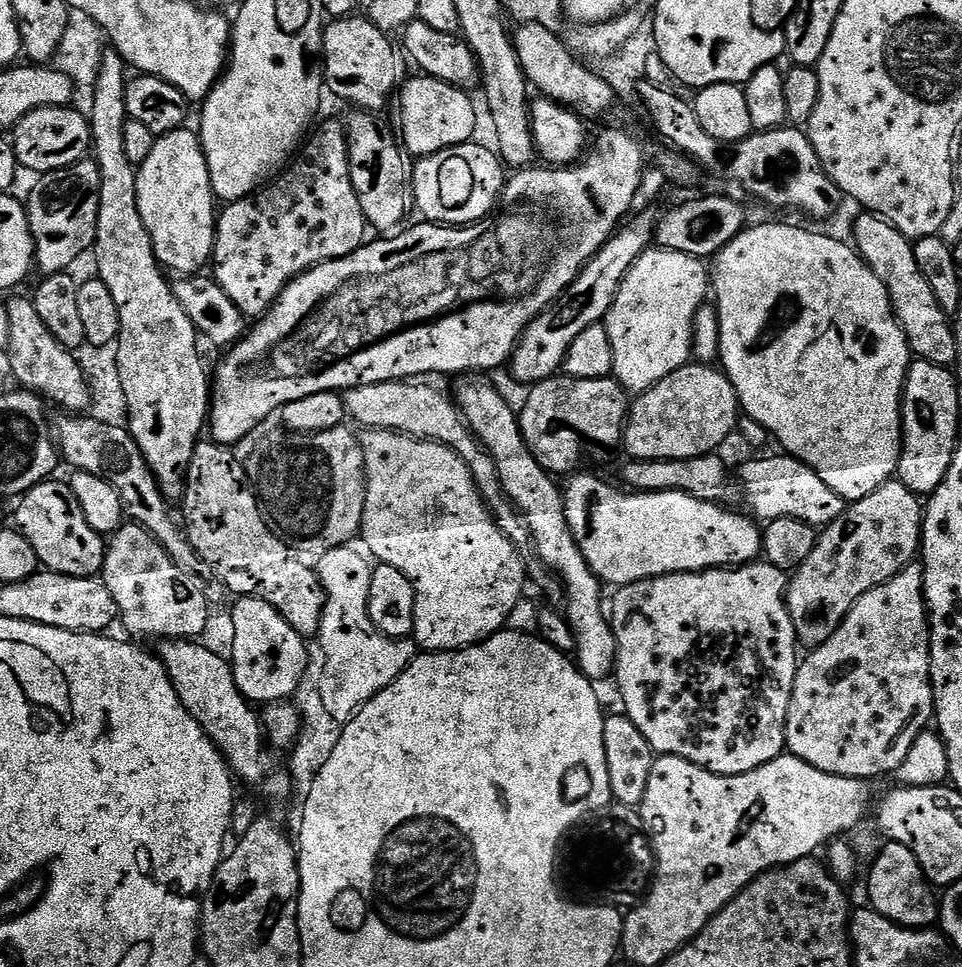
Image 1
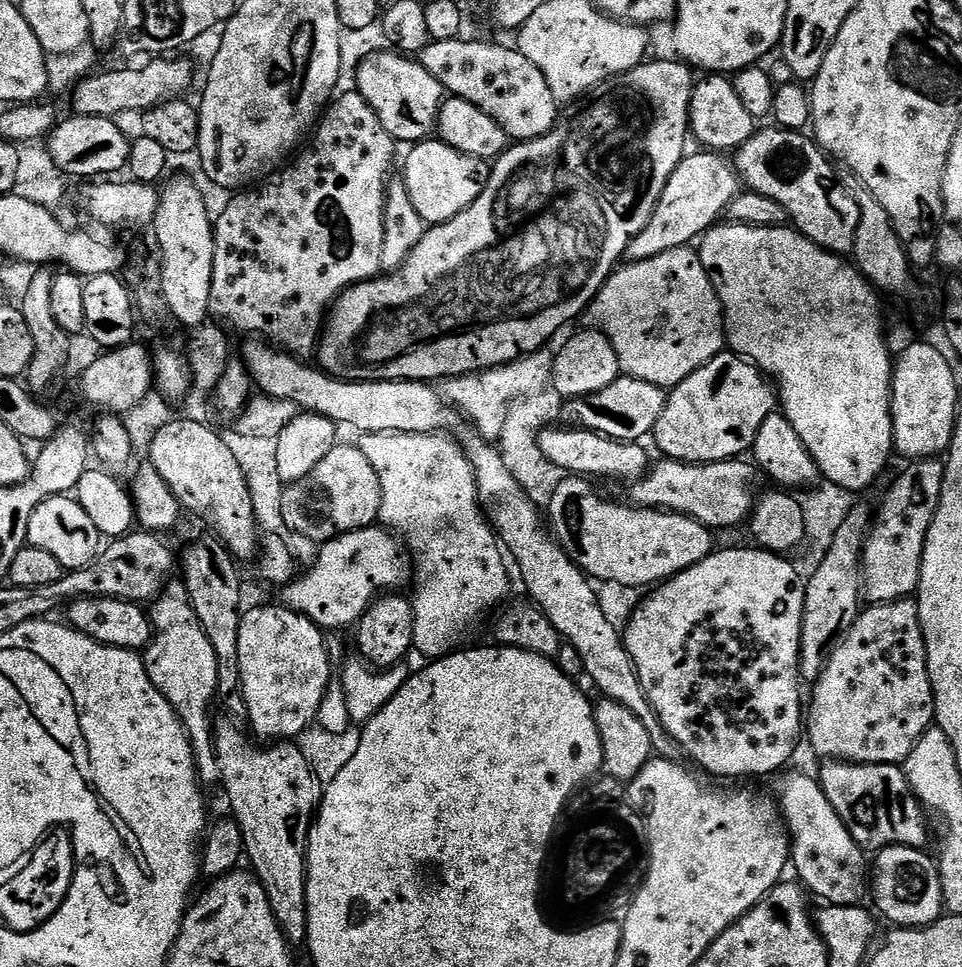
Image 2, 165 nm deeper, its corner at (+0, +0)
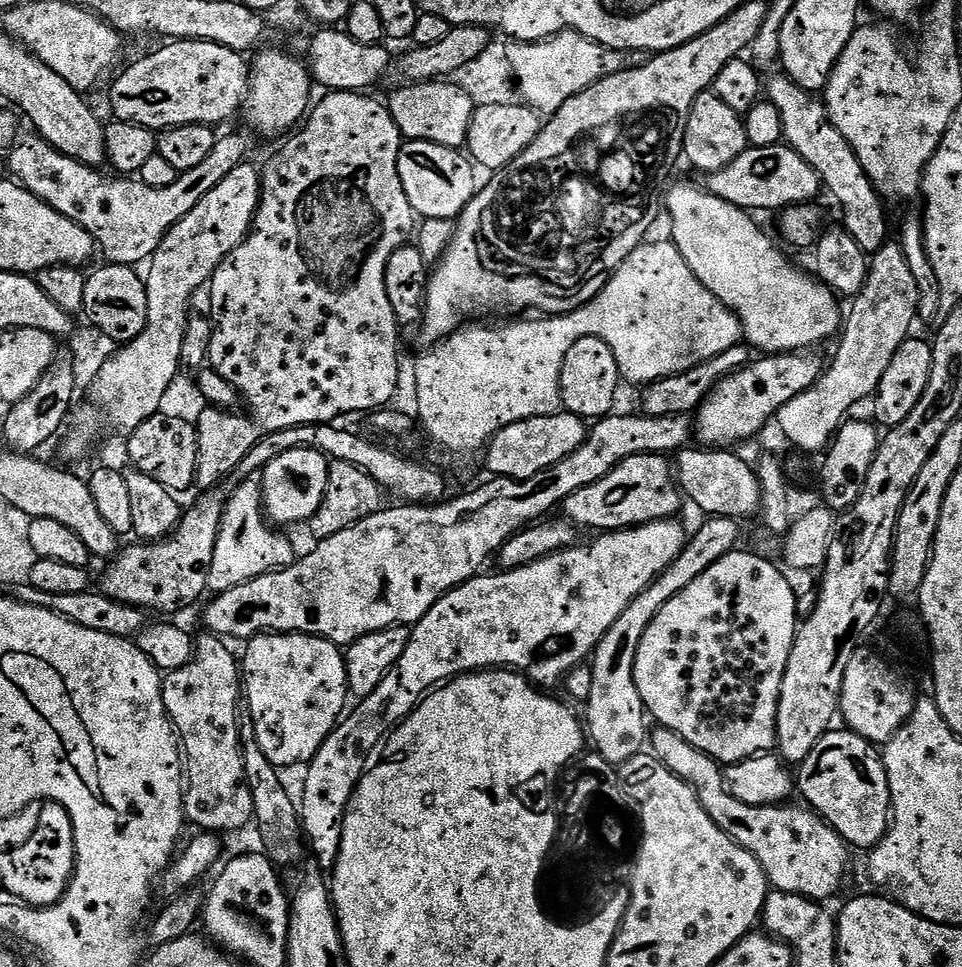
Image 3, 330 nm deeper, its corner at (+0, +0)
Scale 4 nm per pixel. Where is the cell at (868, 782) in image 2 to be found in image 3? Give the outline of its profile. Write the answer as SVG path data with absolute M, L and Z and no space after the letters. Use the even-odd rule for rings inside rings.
M829 730L824 737L810 750L810 754L798 766L798 792L804 795L803 803L820 816L837 832L853 849L871 850L880 843L888 833L892 795L888 785L888 775L884 769L884 757L881 749L866 738L851 730L836 732Z

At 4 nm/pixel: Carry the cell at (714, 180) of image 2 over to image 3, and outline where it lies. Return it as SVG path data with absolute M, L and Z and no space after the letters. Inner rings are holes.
M783 142L761 148L749 146L745 152L738 154L738 158L734 158L734 162L730 162L730 166L707 173L703 180L704 191L712 196L745 210L765 208L768 212L773 211L772 213L792 204L815 201L816 195L822 192L820 175L793 148Z

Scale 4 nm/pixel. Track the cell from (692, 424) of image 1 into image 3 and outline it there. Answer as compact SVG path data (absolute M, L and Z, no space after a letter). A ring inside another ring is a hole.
M805 350L791 354L768 354L753 359L746 368L731 372L716 384L695 413L695 439L707 447L728 450L736 446L732 444L740 444L751 436L752 439L759 437L771 416L775 416L796 395L810 390L825 373L826 360L818 353L816 350Z

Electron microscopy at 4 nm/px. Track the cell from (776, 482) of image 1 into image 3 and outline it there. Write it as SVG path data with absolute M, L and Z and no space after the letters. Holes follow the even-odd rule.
M642 454L626 458L606 478L574 490L564 499L563 519L571 522L577 529L597 528L597 533L615 532L621 528L637 528L640 524L653 524L656 520L670 520L677 515L682 493L676 483L674 468L667 464L664 456Z

